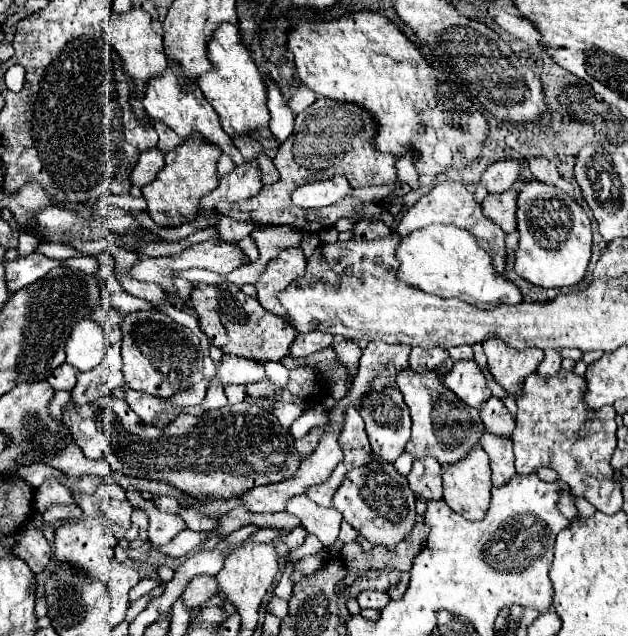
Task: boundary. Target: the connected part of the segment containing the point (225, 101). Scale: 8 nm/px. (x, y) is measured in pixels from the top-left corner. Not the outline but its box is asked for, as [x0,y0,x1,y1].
[197,22,269,136]

